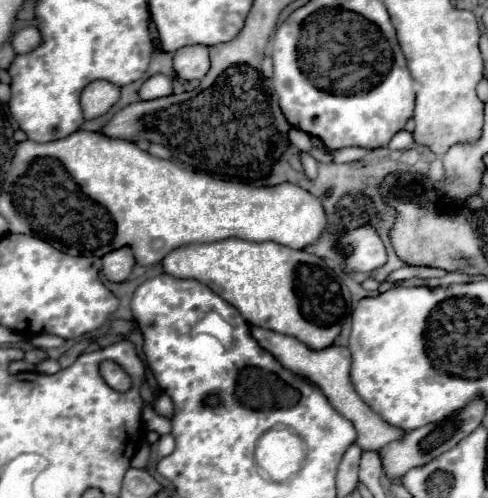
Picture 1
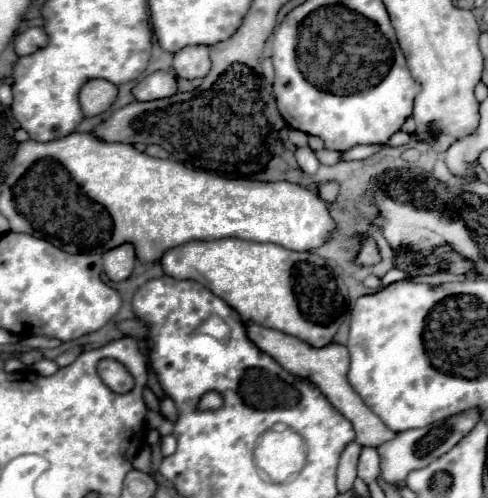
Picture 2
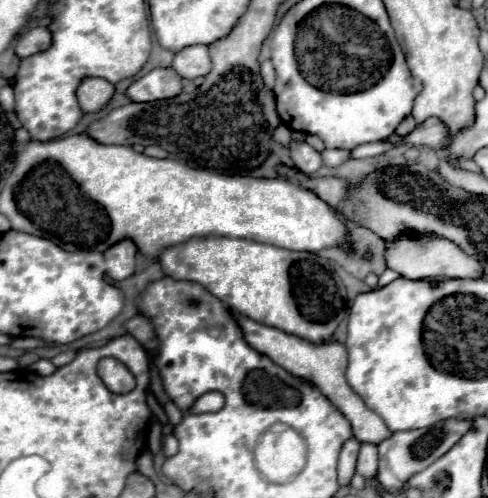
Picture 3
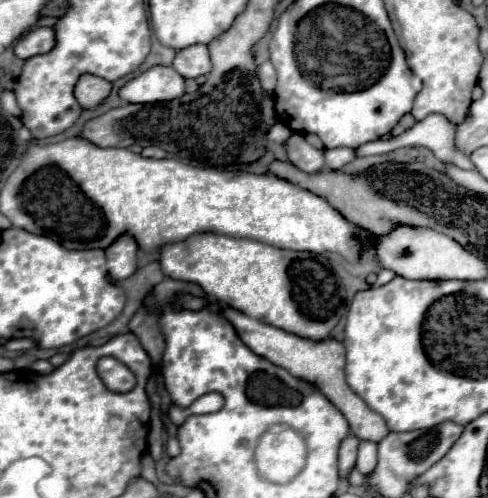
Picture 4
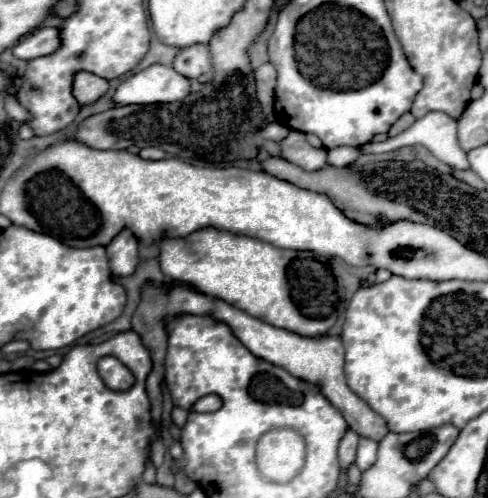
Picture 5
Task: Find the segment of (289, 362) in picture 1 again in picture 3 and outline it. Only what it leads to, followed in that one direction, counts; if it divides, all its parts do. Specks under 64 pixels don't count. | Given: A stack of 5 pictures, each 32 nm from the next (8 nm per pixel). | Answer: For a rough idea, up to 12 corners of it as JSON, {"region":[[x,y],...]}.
{"region":[[232,312],[244,340],[304,378],[360,442],[388,426],[346,382],[344,344],[312,344]]}

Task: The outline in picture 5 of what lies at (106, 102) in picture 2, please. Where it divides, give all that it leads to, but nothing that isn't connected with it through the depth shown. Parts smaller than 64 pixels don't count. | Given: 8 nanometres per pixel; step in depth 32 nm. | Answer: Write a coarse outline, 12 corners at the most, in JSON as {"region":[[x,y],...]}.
{"region":[[76,72],[72,94],[80,104],[96,102],[108,82],[92,72]]}

